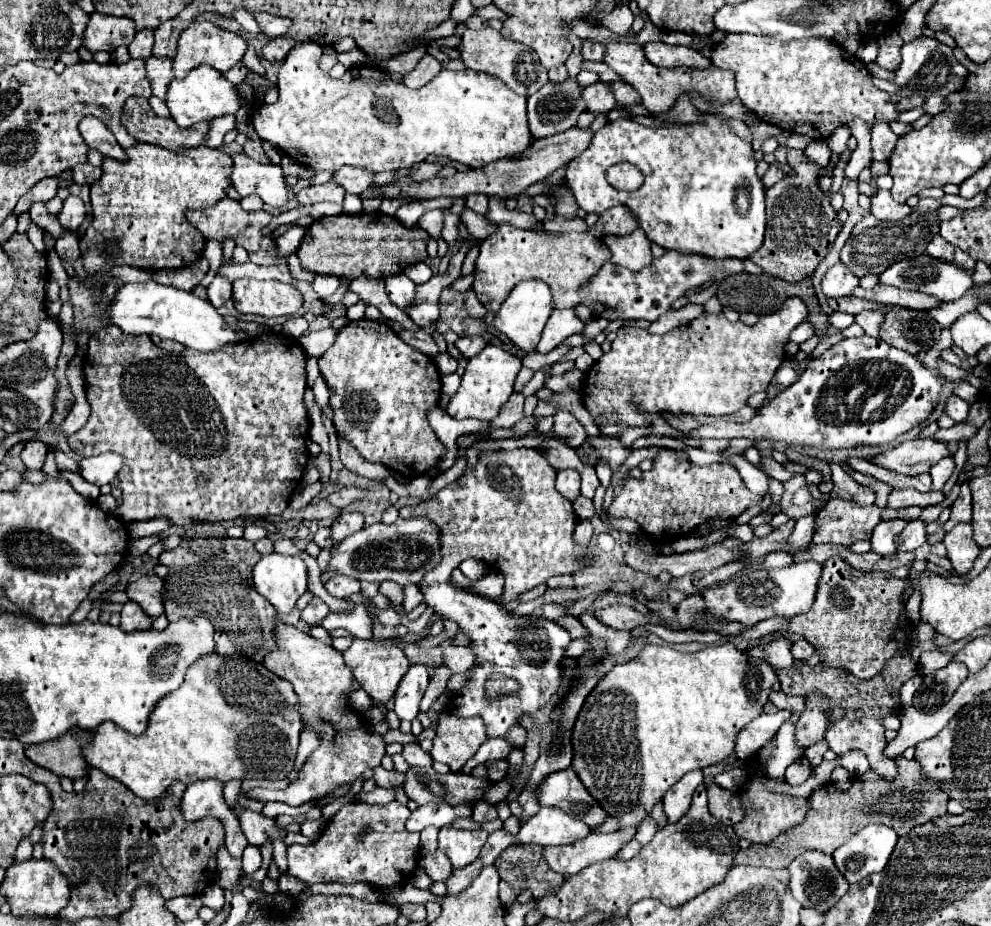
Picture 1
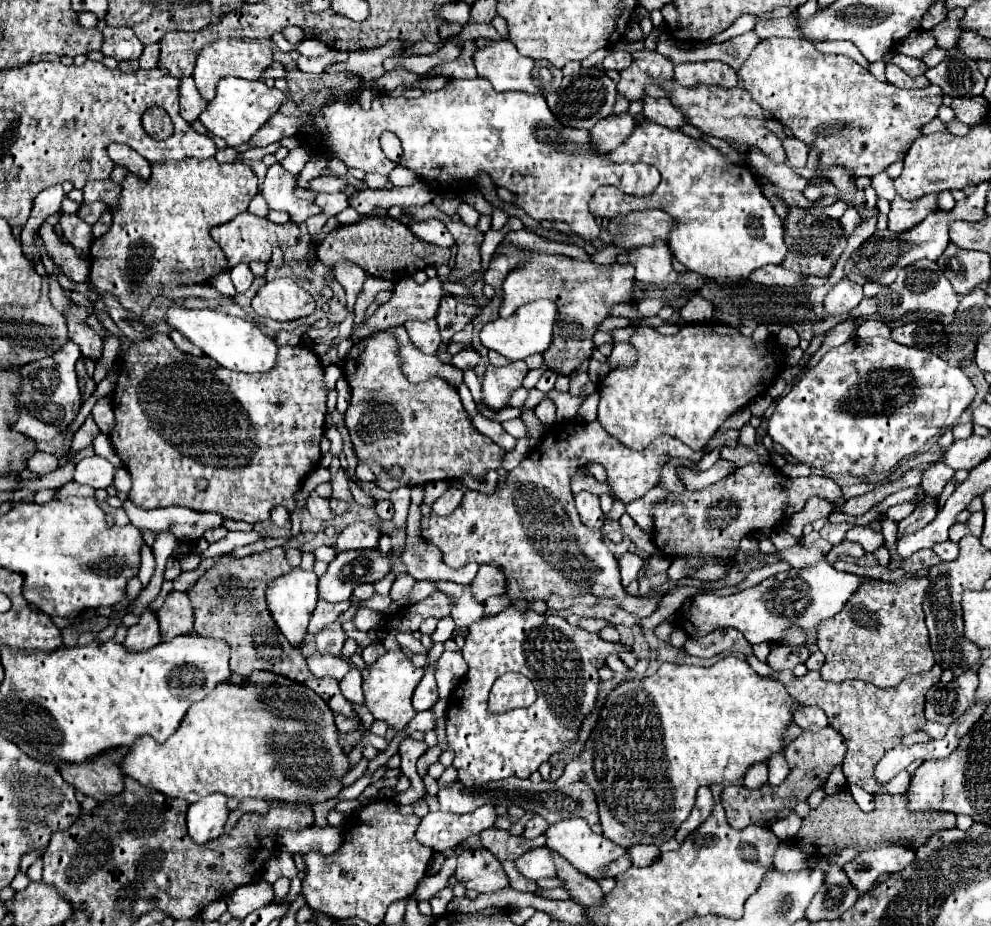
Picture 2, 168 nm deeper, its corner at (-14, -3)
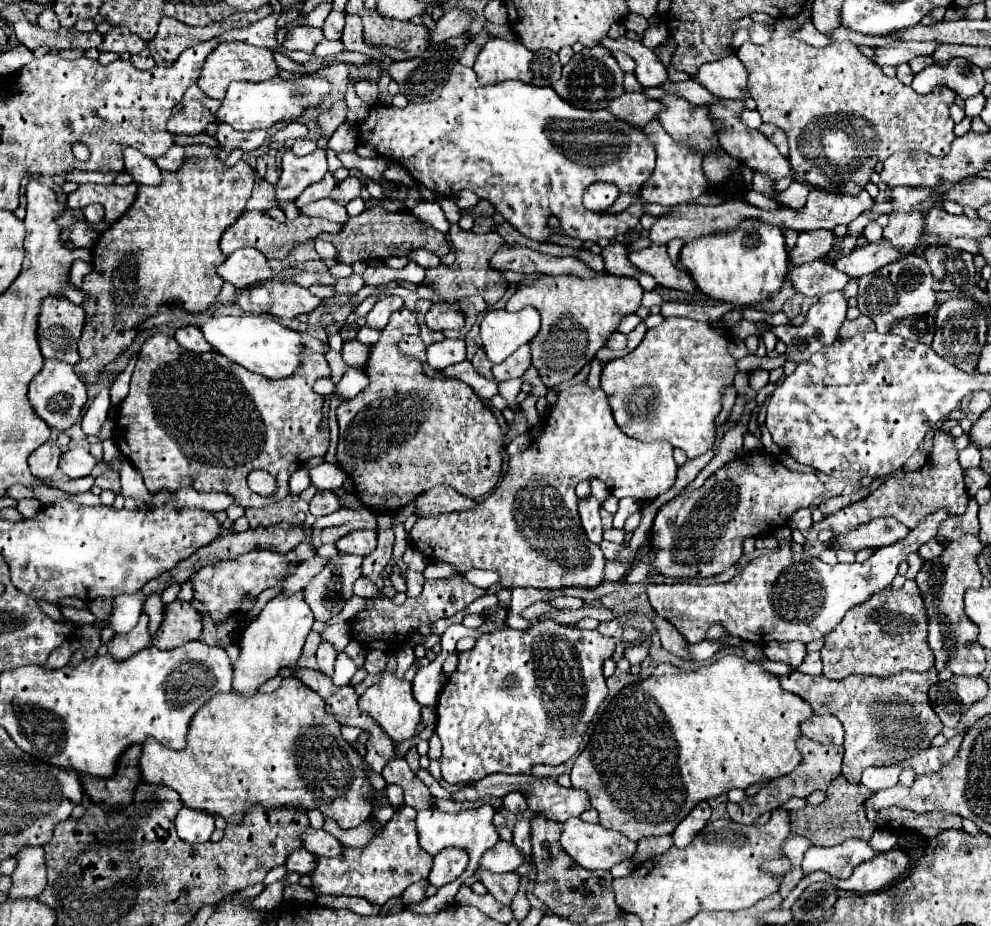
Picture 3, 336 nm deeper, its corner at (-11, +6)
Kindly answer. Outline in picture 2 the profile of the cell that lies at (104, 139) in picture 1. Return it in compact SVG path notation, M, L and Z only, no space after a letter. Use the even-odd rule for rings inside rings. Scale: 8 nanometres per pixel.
M112 142L112 144L108 146L108 156L110 156L116 164L124 166L128 172L136 174L138 178L142 178L142 180L148 180L148 178L150 178L150 162L146 162L146 158L142 158L142 156L140 156L138 152L134 152L130 146L122 146L122 144Z

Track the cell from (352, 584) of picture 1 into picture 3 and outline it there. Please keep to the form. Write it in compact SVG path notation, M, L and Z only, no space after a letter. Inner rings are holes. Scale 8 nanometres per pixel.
M359 577L359 579L355 581L353 591L355 591L355 595L365 597L365 599L371 599L371 597L375 597L375 595L377 595L377 587L375 587L375 583L373 583L373 581L369 581L367 577Z

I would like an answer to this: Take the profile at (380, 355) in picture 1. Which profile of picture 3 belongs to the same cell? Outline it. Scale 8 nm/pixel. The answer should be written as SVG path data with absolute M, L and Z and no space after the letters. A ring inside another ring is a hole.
M401 307L399 311L395 311L390 317L389 323L383 331L381 331L381 339L377 345L371 347L371 355L369 355L369 361L365 365L367 369L367 375L369 375L369 387L363 389L357 397L353 399L347 399L343 401L339 407L337 407L337 421L339 421L339 429L341 429L341 435L339 435L339 445L337 445L337 465L349 475L349 479L353 481L353 489L357 493L357 497L361 499L361 503L369 509L373 509L373 513L383 513L383 515L391 515L395 511L399 511L399 507L405 507L407 503L415 501L417 495L437 487L437 485L447 485L447 487L453 487L457 493L465 495L465 497L479 497L479 495L485 495L489 493L495 483L499 481L501 477L501 463L503 463L503 457L501 457L501 449L505 445L505 437L501 433L501 427L493 415L493 411L489 407L483 405L483 401L473 393L473 389L459 381L459 379L431 379L427 377L423 371L421 371L421 363L415 361L415 357L409 357L409 355L403 355L401 349L399 349L399 341L403 335L417 335L419 333L419 323L417 323L417 317L413 311L409 311L407 307Z

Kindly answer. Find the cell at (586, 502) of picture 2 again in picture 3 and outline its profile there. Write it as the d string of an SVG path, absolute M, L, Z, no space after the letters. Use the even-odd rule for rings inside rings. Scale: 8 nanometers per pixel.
M591 497L587 501L579 501L579 515L581 515L583 529L585 529L587 537L591 539L591 543L597 543L597 545L603 541L603 527L601 527L599 507L601 507L601 503L595 497Z

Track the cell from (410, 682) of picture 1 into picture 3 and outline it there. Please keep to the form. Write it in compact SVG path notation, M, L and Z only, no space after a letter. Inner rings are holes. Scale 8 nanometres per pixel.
M431 661L427 667L421 667L413 679L413 695L417 699L419 705L435 705L439 691L441 691L441 683L439 683L439 675L441 675L441 665L443 663L435 663Z

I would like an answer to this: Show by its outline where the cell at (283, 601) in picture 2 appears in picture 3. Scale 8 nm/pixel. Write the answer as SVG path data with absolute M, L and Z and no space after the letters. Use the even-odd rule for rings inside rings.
M303 591L291 597L273 597L265 605L261 615L251 621L251 625L241 635L239 657L233 665L233 691L241 693L243 697L251 697L265 681L273 679L281 669L293 667L301 655L305 637L309 635L313 621L313 613L303 601Z

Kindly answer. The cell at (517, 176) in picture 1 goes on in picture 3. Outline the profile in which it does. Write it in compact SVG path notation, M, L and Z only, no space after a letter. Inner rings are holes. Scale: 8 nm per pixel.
M623 93L621 97L609 103L609 111L615 117L621 117L631 125L641 127L645 127L647 121L653 121L663 109L665 105L661 101L649 99L645 93Z

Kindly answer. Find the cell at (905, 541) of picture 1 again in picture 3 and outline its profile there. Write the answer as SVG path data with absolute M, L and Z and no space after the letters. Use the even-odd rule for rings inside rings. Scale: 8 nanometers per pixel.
M945 511L933 513L915 527L907 539L891 547L875 549L865 563L839 563L831 567L809 553L795 553L791 547L779 547L773 553L753 559L727 583L647 585L647 595L657 615L667 619L689 643L705 641L707 629L715 623L729 635L759 647L765 647L769 641L811 643L823 639L835 625L839 625L851 607L865 603L871 595L889 587L897 575L899 563L907 561L909 553L931 541L943 519L947 519Z

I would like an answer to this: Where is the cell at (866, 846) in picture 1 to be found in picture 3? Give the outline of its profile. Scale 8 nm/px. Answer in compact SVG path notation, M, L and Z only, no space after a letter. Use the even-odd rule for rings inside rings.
M893 849L889 853L883 853L883 855L879 855L879 857L871 859L871 861L865 861L865 863L857 865L849 879L837 879L825 872L817 871L800 880L783 901L780 909L790 909L808 886L819 881L831 883L837 889L857 891L857 893L865 895L865 893L875 893L875 891L883 891L883 889L891 887L909 869L911 869L911 863L909 863L907 855Z

